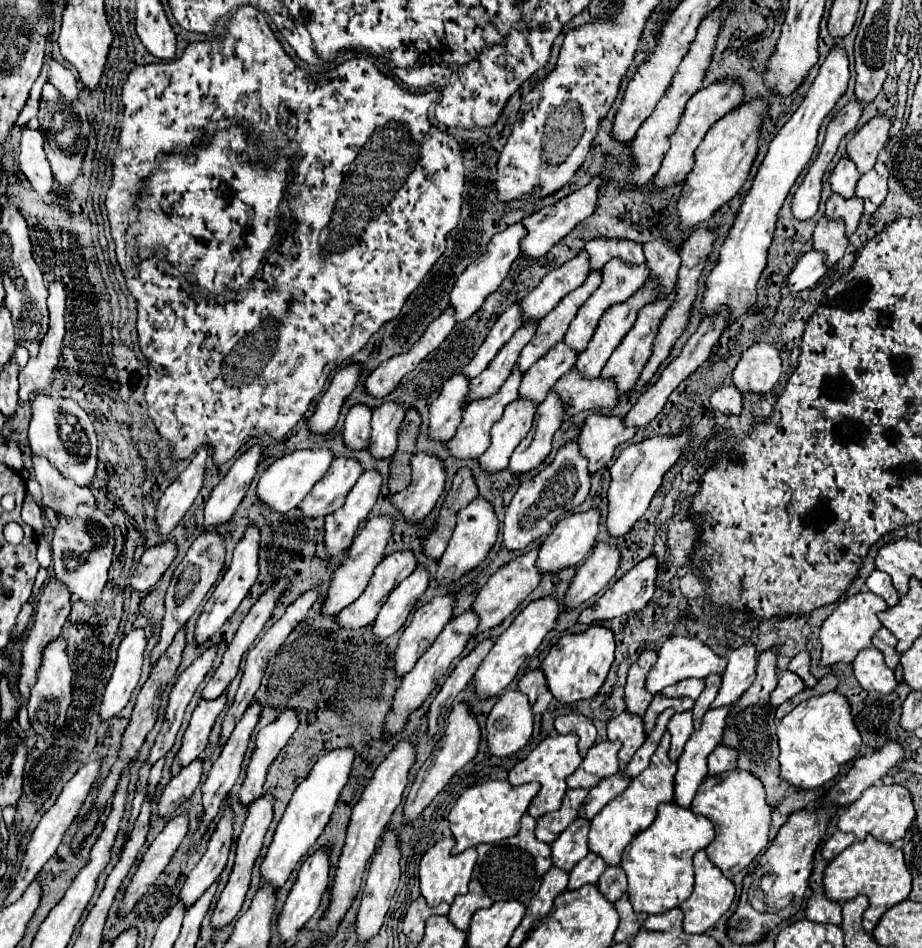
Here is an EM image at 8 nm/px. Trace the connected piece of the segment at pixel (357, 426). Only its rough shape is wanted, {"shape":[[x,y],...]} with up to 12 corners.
{"shape":[[352,406],[342,440],[352,450],[368,446],[372,412]]}

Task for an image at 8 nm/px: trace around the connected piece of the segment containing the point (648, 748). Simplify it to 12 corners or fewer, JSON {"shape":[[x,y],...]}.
{"shape":[[664,710],[654,730],[622,768],[624,776],[634,778],[648,768],[650,756],[666,732],[674,712]]}

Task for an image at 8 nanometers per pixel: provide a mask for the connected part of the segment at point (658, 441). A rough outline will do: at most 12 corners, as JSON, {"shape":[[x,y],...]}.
{"shape":[[690,434],[624,448],[610,468],[606,530],[630,532]]}

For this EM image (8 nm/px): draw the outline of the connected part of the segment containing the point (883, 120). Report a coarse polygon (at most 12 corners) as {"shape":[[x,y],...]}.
{"shape":[[876,116],[848,142],[860,174],[890,140],[888,116]]}

